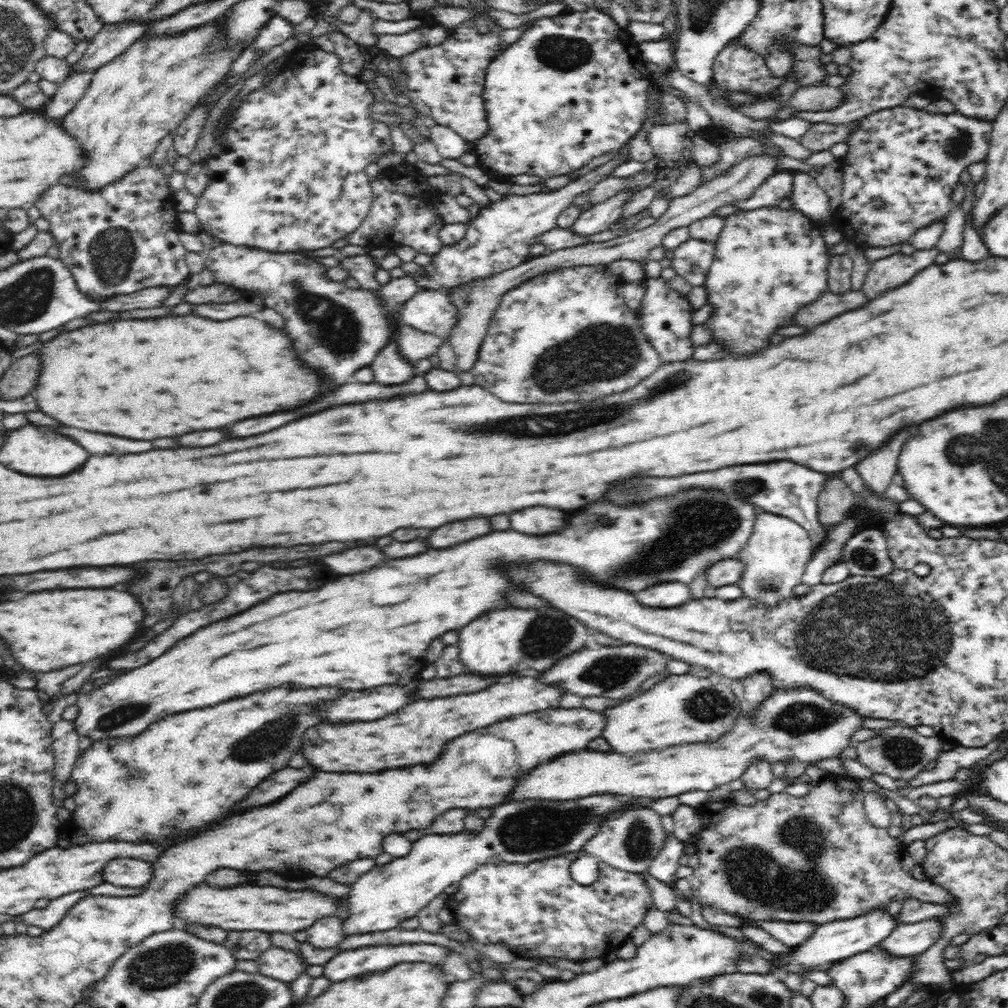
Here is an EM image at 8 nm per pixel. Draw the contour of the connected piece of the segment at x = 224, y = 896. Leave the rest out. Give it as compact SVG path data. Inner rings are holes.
M250 880L232 888L212 888L206 883L196 886L186 894L178 904L178 916L182 920L218 927L226 931L256 930L262 932L281 932L292 934L308 930L320 918L338 916L346 908L346 897L334 897L310 890L280 890L280 888L262 888Z

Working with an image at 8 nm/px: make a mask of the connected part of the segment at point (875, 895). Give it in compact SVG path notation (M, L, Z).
M829 775L819 783L812 784L808 794L800 798L782 792L772 794L769 799L765 800L765 802L758 802L756 806L752 803L748 804L748 808L746 808L746 804L738 806L737 803L734 806L727 806L725 802L716 804L716 808L710 806L708 812L716 814L716 818L693 841L698 852L698 859L700 859L698 868L694 869L693 874L688 878L693 896L703 904L721 908L726 913L738 913L754 920L778 922L808 921L821 925L836 920L853 919L854 917L865 915L867 912L878 907L887 907L890 902L895 899L898 900L898 898L910 897L922 902L942 904L949 907L954 904L956 902L956 895L952 895L950 890L944 888L944 886L936 884L934 881L914 880L908 872L905 872L898 854L898 839L890 837L886 828L878 828L868 821L866 811L864 811L863 798L864 791L862 791L857 780L845 775Z

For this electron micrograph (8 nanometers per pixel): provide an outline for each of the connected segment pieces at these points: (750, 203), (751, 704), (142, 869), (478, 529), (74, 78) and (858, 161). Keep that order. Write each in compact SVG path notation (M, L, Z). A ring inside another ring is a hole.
M775 172L754 190L748 200L736 202L742 211L752 211L768 206L777 206L782 200L792 201L794 177L788 172Z
M756 671L741 679L728 682L742 710L752 717L756 705L774 690L774 681L768 671Z
M114 858L101 872L103 882L118 888L140 888L150 882L152 871L149 862L134 858Z
M466 518L466 520L456 520L452 524L446 524L432 534L432 546L434 548L448 548L466 540L480 538L484 534L490 534L490 518Z
M84 69L74 71L64 80L64 83L59 84L56 95L48 102L47 106L41 110L44 116L50 118L62 119L67 113L70 113L77 102L84 97L84 92L88 90L92 76L95 71L86 72Z
M904 104L900 107L886 108L878 112L862 118L854 130L848 134L845 143L848 146L848 151L844 158L839 160L840 169L842 171L842 206L834 213L833 224L841 233L849 234L860 238L862 242L866 242L868 246L892 246L892 244L905 243L910 239L920 228L925 228L927 224L933 221L942 221L949 212L955 207L952 201L952 192L958 188L960 174L968 171L970 166L977 163L985 163L987 152L990 146L990 137L993 132L993 122L982 118L969 118L962 115L960 112L952 112L950 114L938 113L930 114L923 110L917 110L914 107Z

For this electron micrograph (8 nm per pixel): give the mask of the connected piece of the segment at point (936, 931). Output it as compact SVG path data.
M942 917L926 918L913 923L901 922L888 938L880 942L879 947L890 951L892 955L916 956L926 952L928 947L942 938L942 934Z

